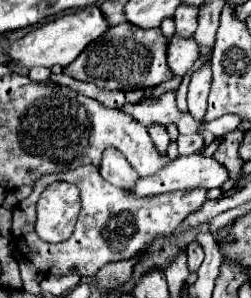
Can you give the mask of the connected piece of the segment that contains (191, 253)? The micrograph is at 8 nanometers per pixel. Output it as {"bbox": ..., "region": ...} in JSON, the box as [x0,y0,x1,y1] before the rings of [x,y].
{"bbox":[186,242,204,270],"region":[[[192,242],[186,252],[188,252],[188,268],[190,268],[190,270],[198,270],[198,266],[200,266],[202,260],[204,260],[204,250],[202,250],[202,246],[200,246],[198,242]]]}

